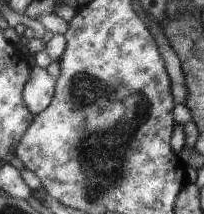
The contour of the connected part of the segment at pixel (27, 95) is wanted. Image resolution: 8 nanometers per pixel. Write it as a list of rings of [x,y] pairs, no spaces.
[[[32,66],[29,71],[28,81],[21,92],[22,103],[34,116],[43,111],[52,100],[54,77],[50,77],[45,69]]]

